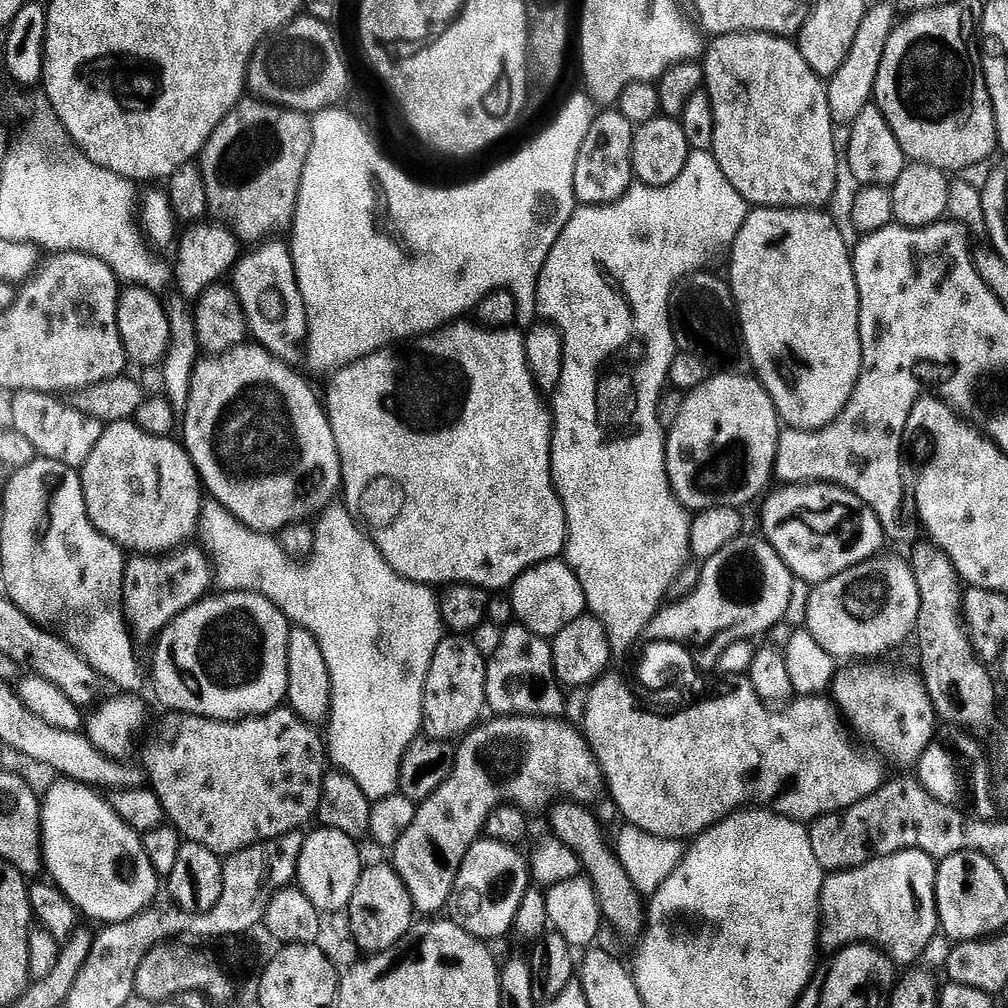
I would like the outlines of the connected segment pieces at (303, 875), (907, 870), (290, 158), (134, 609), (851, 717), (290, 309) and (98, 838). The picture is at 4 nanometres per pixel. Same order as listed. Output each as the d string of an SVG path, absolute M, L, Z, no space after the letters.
M323 826L317 829L317 832L309 831L305 835L302 854L296 867L295 883L300 891L306 894L306 898L314 902L314 906L321 914L343 913L348 907L350 898L354 898L354 886L358 886L358 878L362 871L361 845L346 834L342 834L342 830Z
M906 850L898 854L880 856L857 868L831 873L824 881L820 899L822 927L819 939L831 950L850 944L875 944L888 953L897 965L923 961L926 946L941 931L940 915L936 909L936 870L938 864L922 850Z
M259 98L241 100L236 109L226 114L218 130L214 130L198 160L206 182L209 209L213 213L221 212L225 216L221 217L230 222L237 237L248 246L267 241L273 234L279 233L276 232L279 228L287 229L296 214L302 170L311 145L312 121L305 113L281 108L279 104L269 104Z
M181 546L163 554L136 554L124 566L124 614L128 627L135 639L155 641L165 626L178 614L190 610L200 600L205 599L214 588L214 567L203 547Z
M853 668L856 668L853 672L837 671L830 687L830 696L837 709L857 733L860 731L866 739L877 744L894 759L919 761L921 754L938 736L938 717L928 689L917 677L916 680L912 676L896 678L874 668Z
M272 238L267 242L261 243L259 246L253 247L251 251L249 251L252 252L249 256L248 253L241 255L240 259L236 261L235 268L233 268L230 273L230 286L236 291L238 302L242 304L242 310L248 319L248 330L251 339L259 344L260 347L264 348L274 358L285 361L289 365L296 366L299 365L299 360L303 361L306 356L306 345L308 342L308 315L306 314L306 306L304 305L304 299L302 298L302 290L298 286L298 278L296 277L296 271L294 270L294 258L292 257L291 247L289 247L285 241L283 244L282 241L276 239L280 238Z
M63 778L55 781L57 784L49 790L48 793L43 793L42 803L40 806L40 831L42 833L42 843L44 846L44 868L49 872L51 883L55 884L57 888L62 890L62 894L66 894L66 898L70 898L70 902L76 907L77 912L81 917L92 920L101 920L101 925L107 926L109 924L117 924L118 922L126 922L130 918L134 918L145 908L153 903L152 900L156 896L156 883L158 877L154 866L150 866L150 858L146 858L146 850L144 849L144 842L141 833L135 832L126 822L122 822L122 818L113 810L111 803L107 799L104 800L99 791L95 788L88 788L85 784L75 784L72 780L65 780Z

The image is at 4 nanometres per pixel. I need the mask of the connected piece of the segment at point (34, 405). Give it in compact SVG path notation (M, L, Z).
M18 392L12 399L11 427L30 441L37 457L54 462L62 462L74 469L84 467L86 458L98 446L105 424L98 418L86 414L75 403L63 404L59 395L51 392Z

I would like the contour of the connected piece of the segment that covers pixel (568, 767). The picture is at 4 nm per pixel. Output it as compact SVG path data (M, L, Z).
M506 716L503 718L492 718L492 721L481 723L479 726L472 729L467 736L459 741L456 748L456 768L453 770L447 782L435 792L431 798L424 801L416 809L416 817L414 822L410 824L410 830L406 830L406 834L402 834L402 838L397 842L394 851L391 853L390 860L394 865L396 872L400 876L400 880L406 886L406 890L412 899L412 907L420 914L440 914L440 912L449 907L452 898L452 887L456 881L458 870L462 866L462 862L466 858L466 854L470 850L470 846L474 846L476 840L481 839L484 831L484 823L490 818L490 814L495 808L502 808L505 806L515 806L521 810L529 810L528 808L544 808L547 809L549 805L557 799L555 798L559 792L565 792L565 797L571 798L576 802L592 802L596 795L601 791L605 791L606 785L604 782L604 773L600 770L600 764L597 762L595 756L592 754L592 747L589 746L587 740L579 731L576 732L568 724L563 724L563 719L557 718L555 720L539 720L534 716Z

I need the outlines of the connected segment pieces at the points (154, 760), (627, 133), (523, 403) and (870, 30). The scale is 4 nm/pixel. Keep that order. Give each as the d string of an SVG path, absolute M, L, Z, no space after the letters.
M287 706L275 708L265 716L254 716L247 720L207 720L201 716L191 716L185 712L174 712L165 715L165 720L152 732L148 745L144 748L144 764L142 771L150 785L151 791L162 802L164 815L170 821L171 827L180 833L181 837L189 844L206 846L216 856L227 858L235 852L246 850L263 840L273 840L279 836L285 836L291 832L303 829L303 824L308 824L320 811L320 799L322 798L322 786L324 779L330 771L330 757L325 737L319 727L310 725L296 712Z
M619 110L597 111L594 122L590 126L590 134L586 134L586 142L582 142L582 150L578 150L578 162L574 162L574 194L581 205L613 204L622 198L634 183L632 171L632 134L634 126L630 118L626 118Z
M453 322L438 332L399 346L383 348L365 360L339 369L333 375L336 377L328 384L326 411L340 455L343 503L397 574L415 584L473 584L476 588L508 590L528 568L557 559L565 551L568 542L566 510L552 481L552 413L545 401L544 404L540 401L542 393L532 380L524 349L524 336L512 328L489 330L476 322L464 323L468 322Z
M873 3L866 18L862 18L862 26L858 26L858 35L854 38L854 46L850 46L850 54L846 54L846 62L842 62L838 74L834 74L827 81L833 125L851 126L858 114L862 114L862 110L866 110L866 106L873 103L878 82L878 66L882 66L886 42L890 42L890 34L897 23L898 15L896 16L896 8L892 4Z

